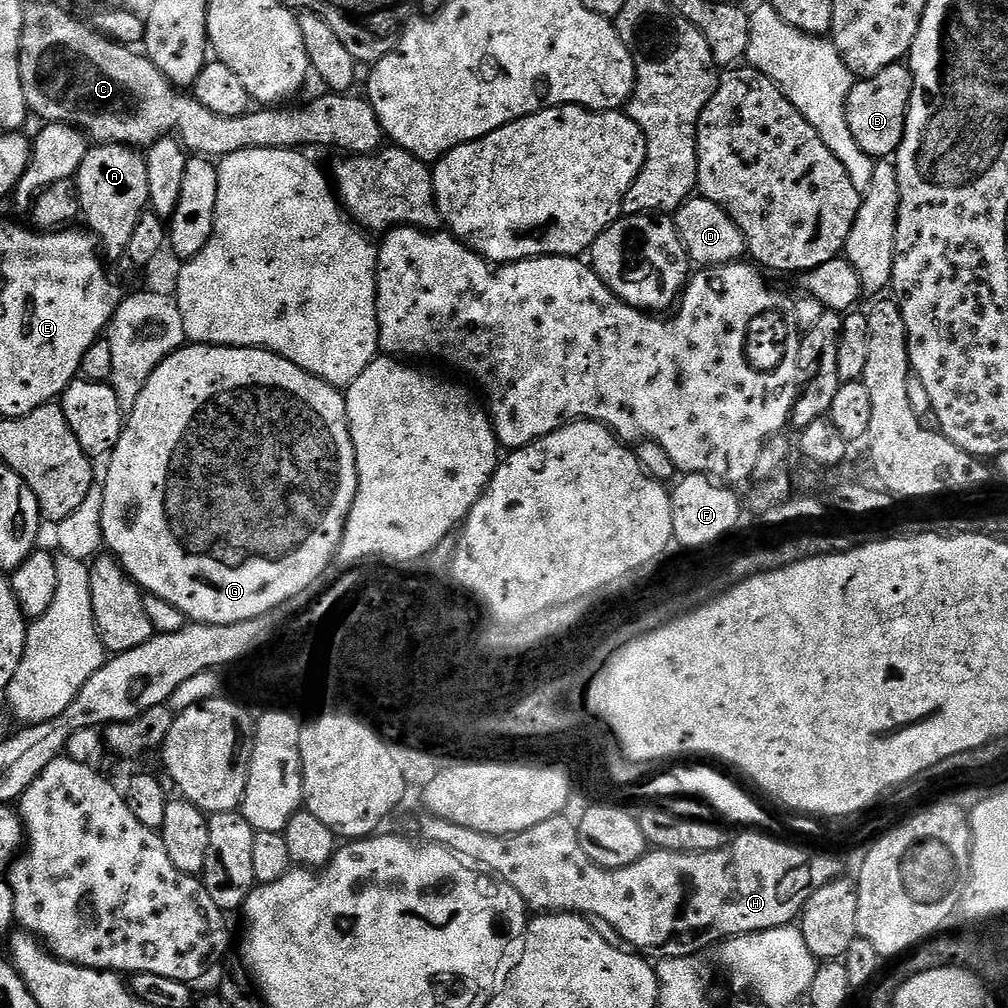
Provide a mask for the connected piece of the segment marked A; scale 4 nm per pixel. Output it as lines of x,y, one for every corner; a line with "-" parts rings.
96,144
89,147
86,158
82,158
82,166
76,171
74,179
80,195
83,223
89,224
87,227
91,235
99,241
103,251
104,248
108,251
107,259
112,259
112,262
119,261
121,254
126,250
126,242
130,242
130,234
134,234
134,226
138,226
138,218
149,207
150,186
146,183
145,157
127,144

